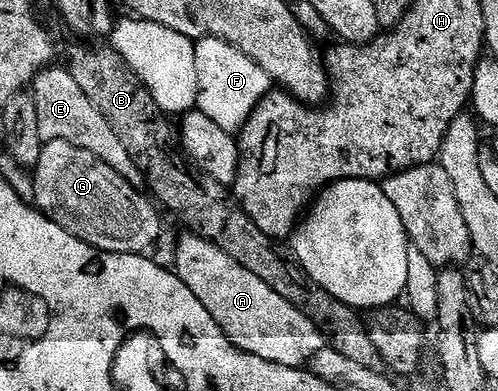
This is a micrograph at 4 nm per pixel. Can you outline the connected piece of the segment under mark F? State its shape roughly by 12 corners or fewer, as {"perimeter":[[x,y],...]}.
{"perimeter":[[217,37],[195,42],[196,109],[236,135],[273,81]]}

